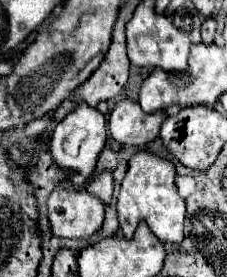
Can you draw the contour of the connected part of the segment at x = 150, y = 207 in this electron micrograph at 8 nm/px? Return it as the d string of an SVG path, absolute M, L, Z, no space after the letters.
M146 150L134 154L128 162L126 178L120 186L118 194L118 222L124 238L132 238L134 230L140 222L146 222L148 228L160 242L164 244L180 244L184 240L184 216L186 216L186 204L178 196L178 188L174 184L176 170L174 164L158 158Z

